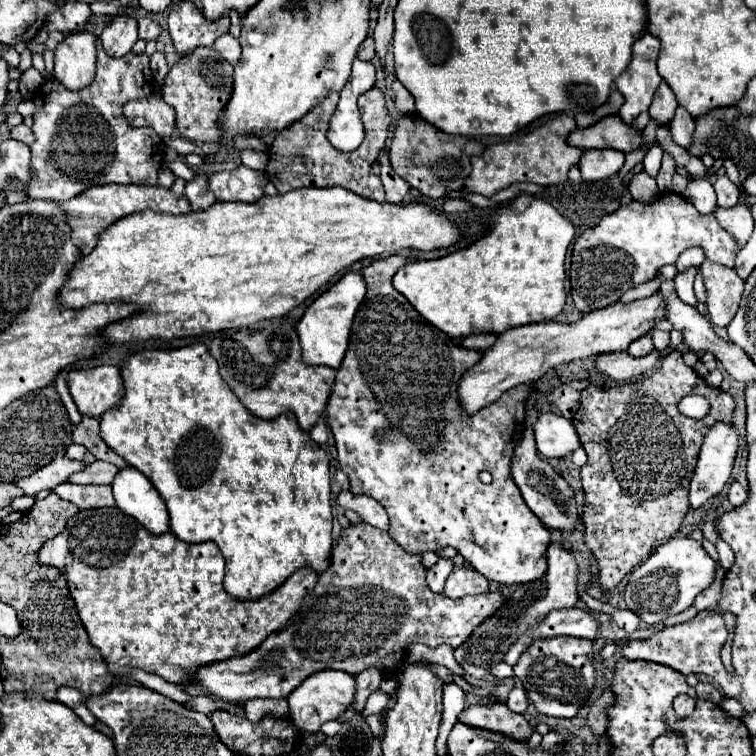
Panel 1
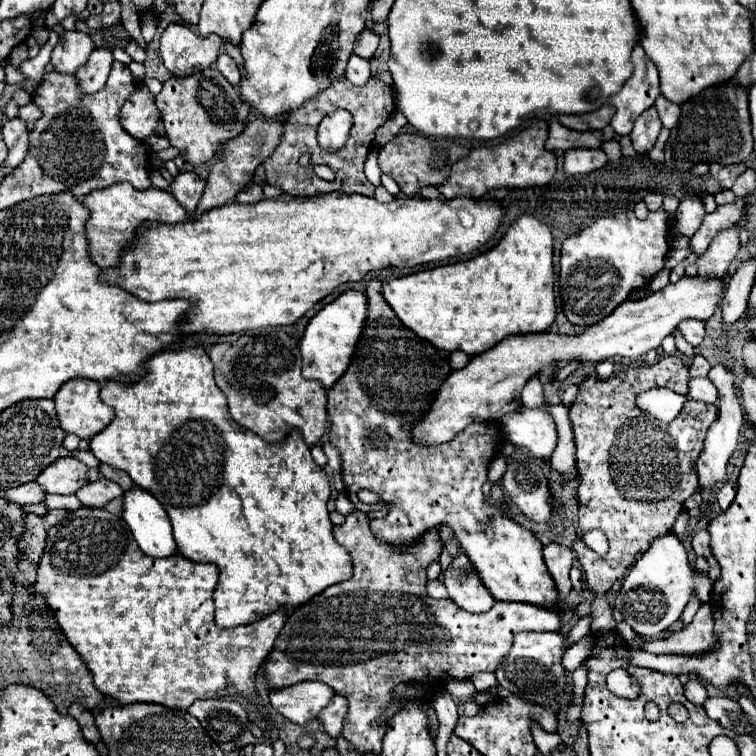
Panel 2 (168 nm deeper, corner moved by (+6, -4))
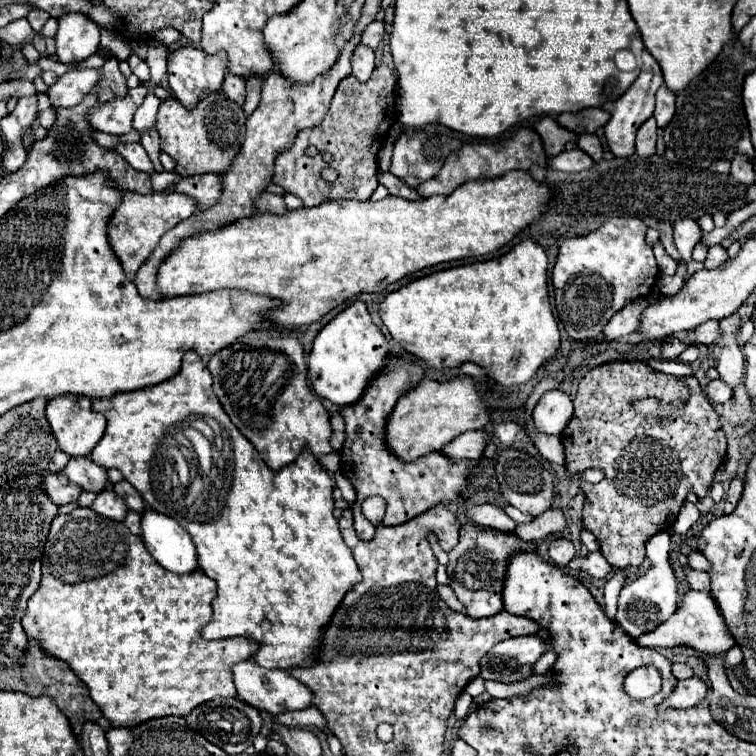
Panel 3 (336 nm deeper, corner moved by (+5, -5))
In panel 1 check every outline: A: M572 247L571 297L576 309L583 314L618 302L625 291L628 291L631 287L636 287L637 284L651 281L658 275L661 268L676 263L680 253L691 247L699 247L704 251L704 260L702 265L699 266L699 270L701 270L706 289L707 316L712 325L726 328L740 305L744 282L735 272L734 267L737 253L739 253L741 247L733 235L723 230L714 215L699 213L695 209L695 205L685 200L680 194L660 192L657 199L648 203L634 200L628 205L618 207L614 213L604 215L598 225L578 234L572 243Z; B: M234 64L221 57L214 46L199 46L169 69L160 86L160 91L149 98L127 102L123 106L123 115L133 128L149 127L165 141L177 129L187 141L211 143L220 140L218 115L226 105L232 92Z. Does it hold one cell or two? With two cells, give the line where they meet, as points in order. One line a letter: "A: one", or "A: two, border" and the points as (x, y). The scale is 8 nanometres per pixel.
A: two, border (704, 260), (722, 263), (733, 268)
B: two, border (160, 90), (161, 97), (174, 111), (176, 128)

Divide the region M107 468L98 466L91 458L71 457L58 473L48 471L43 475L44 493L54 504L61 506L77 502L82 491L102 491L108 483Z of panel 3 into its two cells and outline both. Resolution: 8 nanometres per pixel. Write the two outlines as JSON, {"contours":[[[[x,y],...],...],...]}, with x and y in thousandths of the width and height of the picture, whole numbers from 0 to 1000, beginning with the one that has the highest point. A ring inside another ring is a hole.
{"contours":[[[[111,603],[94,604],[77,628],[89,638],[101,640],[108,649],[126,652],[138,648],[144,635],[142,619],[130,616],[120,606]]],[[[63,623],[57,628],[58,652],[71,667],[81,669],[91,664],[102,664],[102,659],[108,651],[101,640],[89,638],[77,626]]]]}

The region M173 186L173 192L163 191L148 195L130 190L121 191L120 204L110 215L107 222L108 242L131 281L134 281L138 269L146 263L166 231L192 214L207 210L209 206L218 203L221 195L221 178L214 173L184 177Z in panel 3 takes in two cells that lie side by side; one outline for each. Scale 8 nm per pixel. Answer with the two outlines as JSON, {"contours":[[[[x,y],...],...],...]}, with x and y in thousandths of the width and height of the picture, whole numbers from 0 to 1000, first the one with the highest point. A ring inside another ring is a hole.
{"contours":[[[[283,229],[243,234],[229,246],[229,254],[257,261],[263,279],[288,269],[292,258],[292,235]]],[[[172,251],[160,253],[159,270],[142,294],[142,315],[147,331],[161,348],[161,354],[171,370],[177,372],[183,356],[193,348],[214,312],[220,311],[220,306],[262,279],[257,261],[233,254],[216,253],[188,258]]]]}

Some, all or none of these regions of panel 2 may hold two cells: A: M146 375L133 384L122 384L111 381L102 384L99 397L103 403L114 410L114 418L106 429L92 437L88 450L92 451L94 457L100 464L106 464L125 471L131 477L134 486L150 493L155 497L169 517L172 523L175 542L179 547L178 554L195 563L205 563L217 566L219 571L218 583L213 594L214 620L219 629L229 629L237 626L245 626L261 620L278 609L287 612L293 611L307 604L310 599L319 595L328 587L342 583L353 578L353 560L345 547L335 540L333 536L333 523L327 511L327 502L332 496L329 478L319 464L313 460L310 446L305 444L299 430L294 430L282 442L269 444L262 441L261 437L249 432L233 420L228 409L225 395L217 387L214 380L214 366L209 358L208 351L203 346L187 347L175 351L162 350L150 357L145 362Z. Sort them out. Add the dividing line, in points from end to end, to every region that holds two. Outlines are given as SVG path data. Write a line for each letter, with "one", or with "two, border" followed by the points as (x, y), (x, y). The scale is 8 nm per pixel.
A: one

